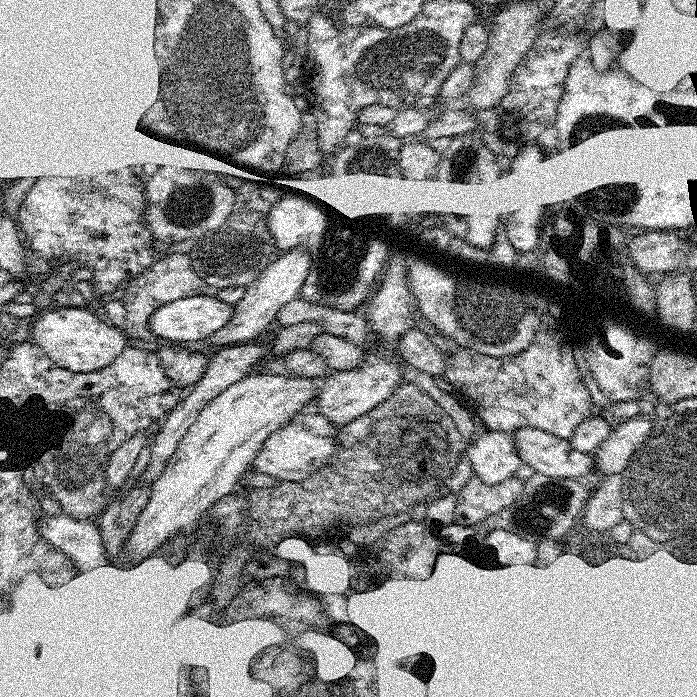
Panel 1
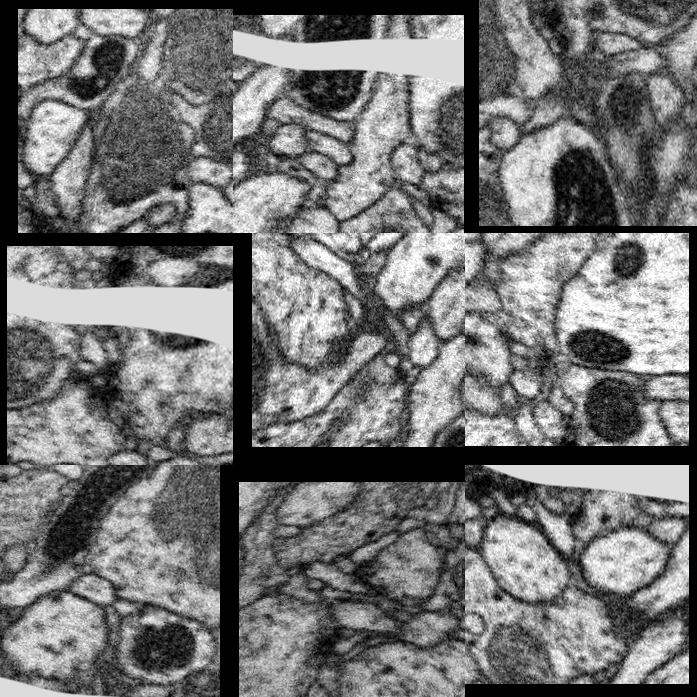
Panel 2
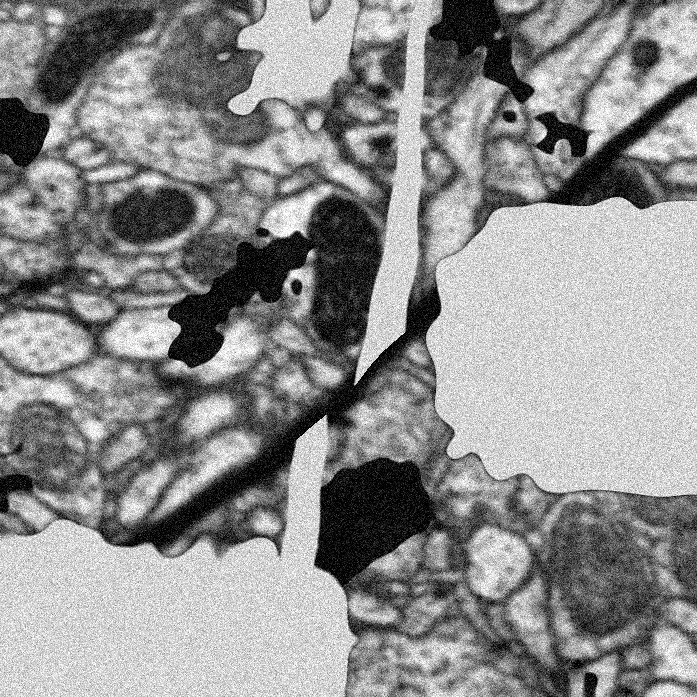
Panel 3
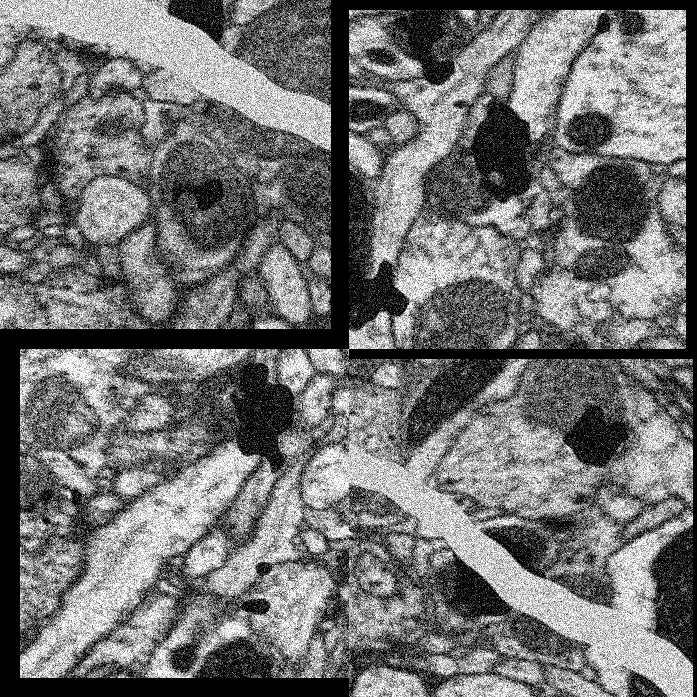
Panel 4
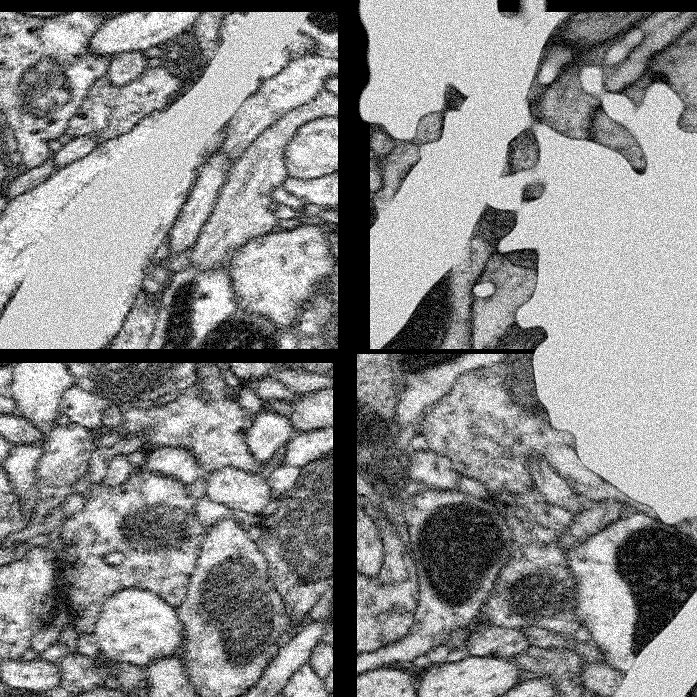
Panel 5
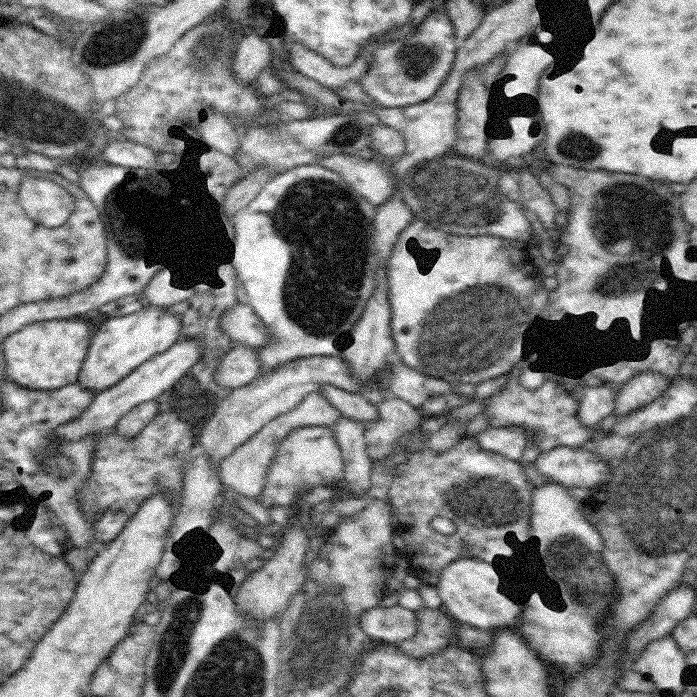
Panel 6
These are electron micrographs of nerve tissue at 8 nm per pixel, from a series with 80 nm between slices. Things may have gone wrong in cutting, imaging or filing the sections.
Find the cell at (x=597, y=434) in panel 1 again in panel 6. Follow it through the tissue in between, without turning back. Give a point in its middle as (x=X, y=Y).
(x=596, y=404)

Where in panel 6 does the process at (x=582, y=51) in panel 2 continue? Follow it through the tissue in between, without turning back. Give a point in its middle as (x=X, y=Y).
(x=408, y=69)

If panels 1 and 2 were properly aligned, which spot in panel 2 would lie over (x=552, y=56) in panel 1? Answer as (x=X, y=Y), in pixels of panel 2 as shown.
(x=549, y=270)

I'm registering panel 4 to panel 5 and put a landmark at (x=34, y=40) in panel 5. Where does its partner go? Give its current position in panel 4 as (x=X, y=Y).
(x=40, y=367)

